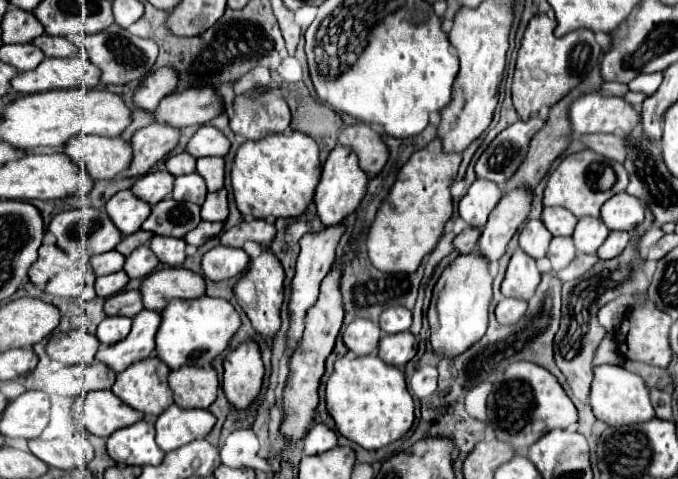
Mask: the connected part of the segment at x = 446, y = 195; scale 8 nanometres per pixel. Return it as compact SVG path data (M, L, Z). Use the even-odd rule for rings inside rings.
M435 138L423 150L417 150L401 168L395 186L379 208L367 234L367 252L375 268L381 268L383 272L411 274L419 268L421 260L435 250L443 234L443 226L453 214L451 184L461 160L461 154L443 152L441 140Z

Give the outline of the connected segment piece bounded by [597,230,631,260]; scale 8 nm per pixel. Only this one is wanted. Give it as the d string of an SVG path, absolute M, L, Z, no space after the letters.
M617 230L611 232L605 240L605 244L601 244L601 248L597 250L599 258L605 258L605 260L615 258L617 254L621 254L625 250L629 238L631 238L631 232L617 232Z

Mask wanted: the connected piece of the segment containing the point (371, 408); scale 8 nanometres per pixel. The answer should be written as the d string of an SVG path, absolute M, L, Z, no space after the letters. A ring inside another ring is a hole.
M375 354L353 358L343 356L335 362L335 370L325 386L327 412L333 416L337 430L351 442L377 450L399 440L413 424L413 398L407 392L405 374L383 364Z

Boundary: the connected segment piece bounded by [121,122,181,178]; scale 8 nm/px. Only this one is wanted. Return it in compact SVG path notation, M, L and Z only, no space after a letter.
M153 122L137 130L131 138L133 146L133 164L121 174L125 178L135 178L147 174L161 158L171 154L181 138L181 130L175 126Z

